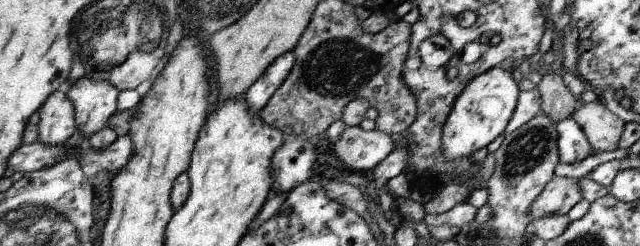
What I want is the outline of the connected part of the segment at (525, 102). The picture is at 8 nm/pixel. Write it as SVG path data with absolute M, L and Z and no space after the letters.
M535 88L521 90L517 101L517 106L515 107L511 120L509 120L504 132L497 136L497 138L491 142L492 144L487 146L488 152L496 152L508 134L511 134L511 132L513 132L513 130L517 130L517 128L521 128L523 124L527 124L529 120L539 115L542 104L543 100L539 89Z

